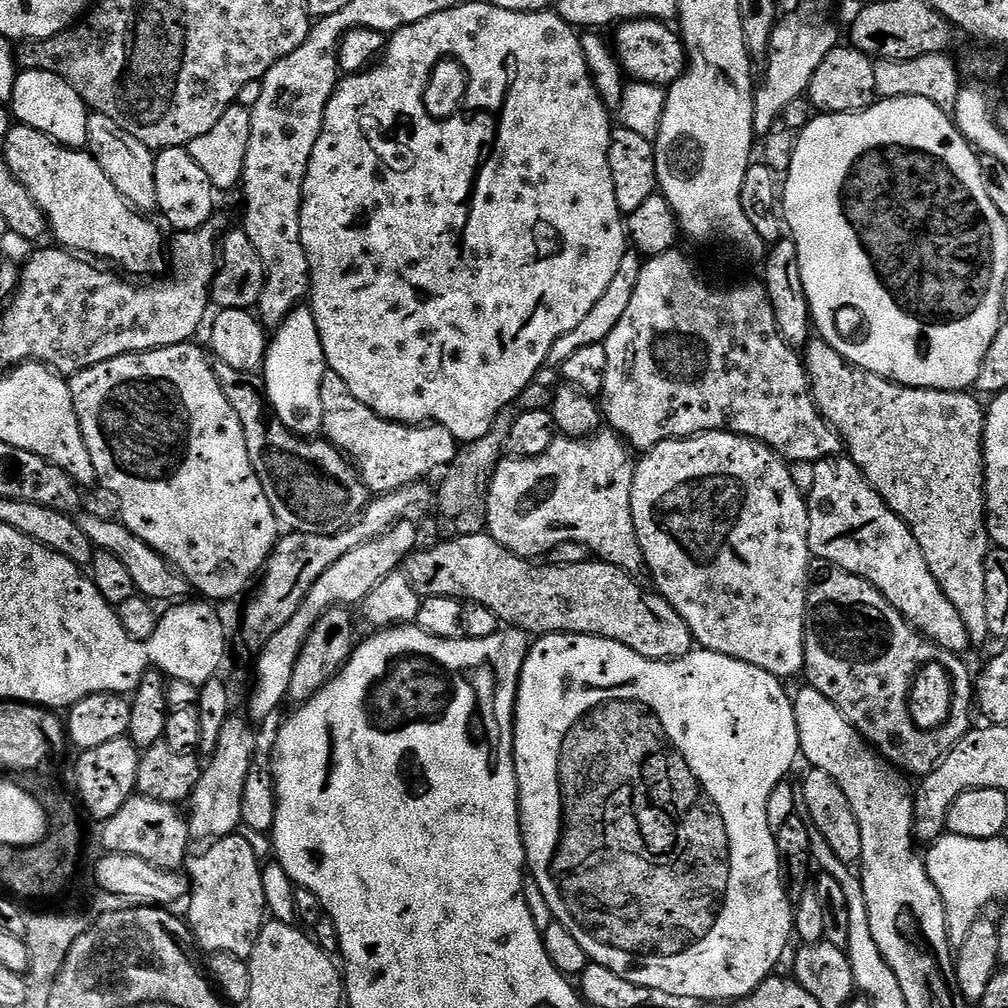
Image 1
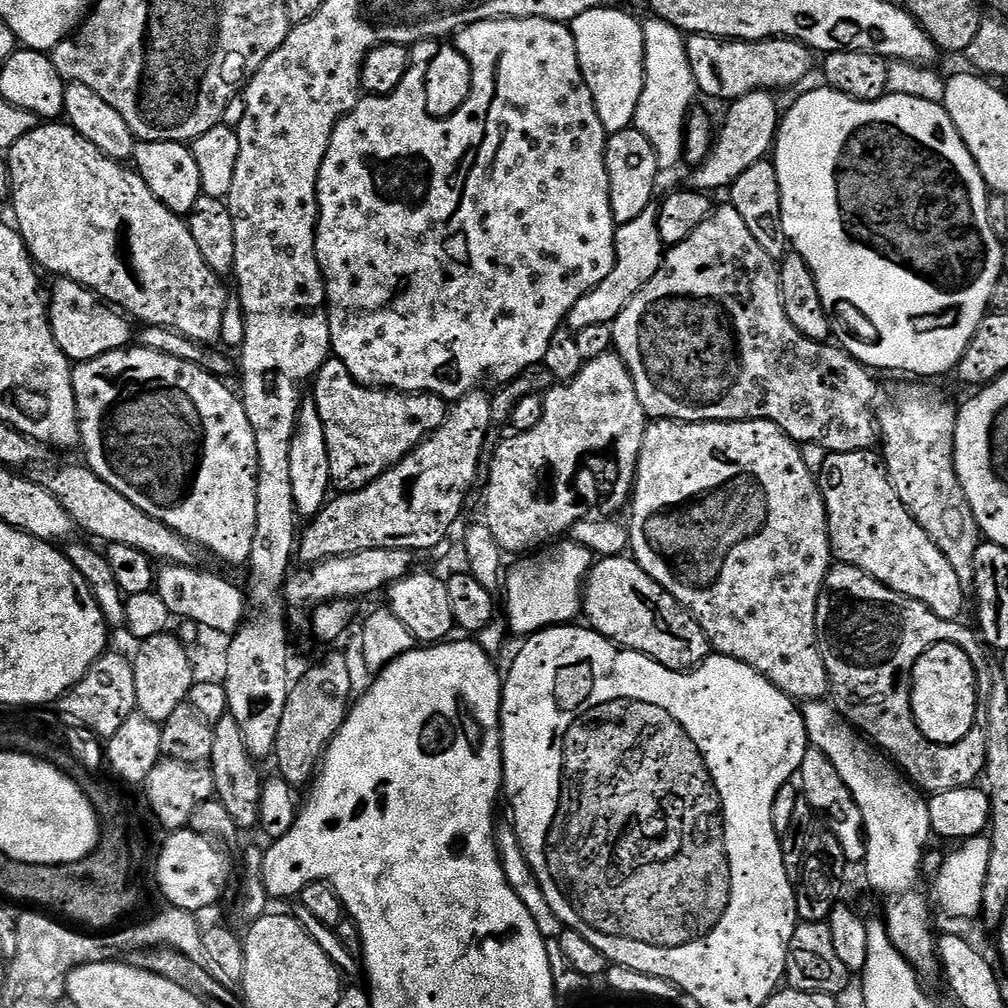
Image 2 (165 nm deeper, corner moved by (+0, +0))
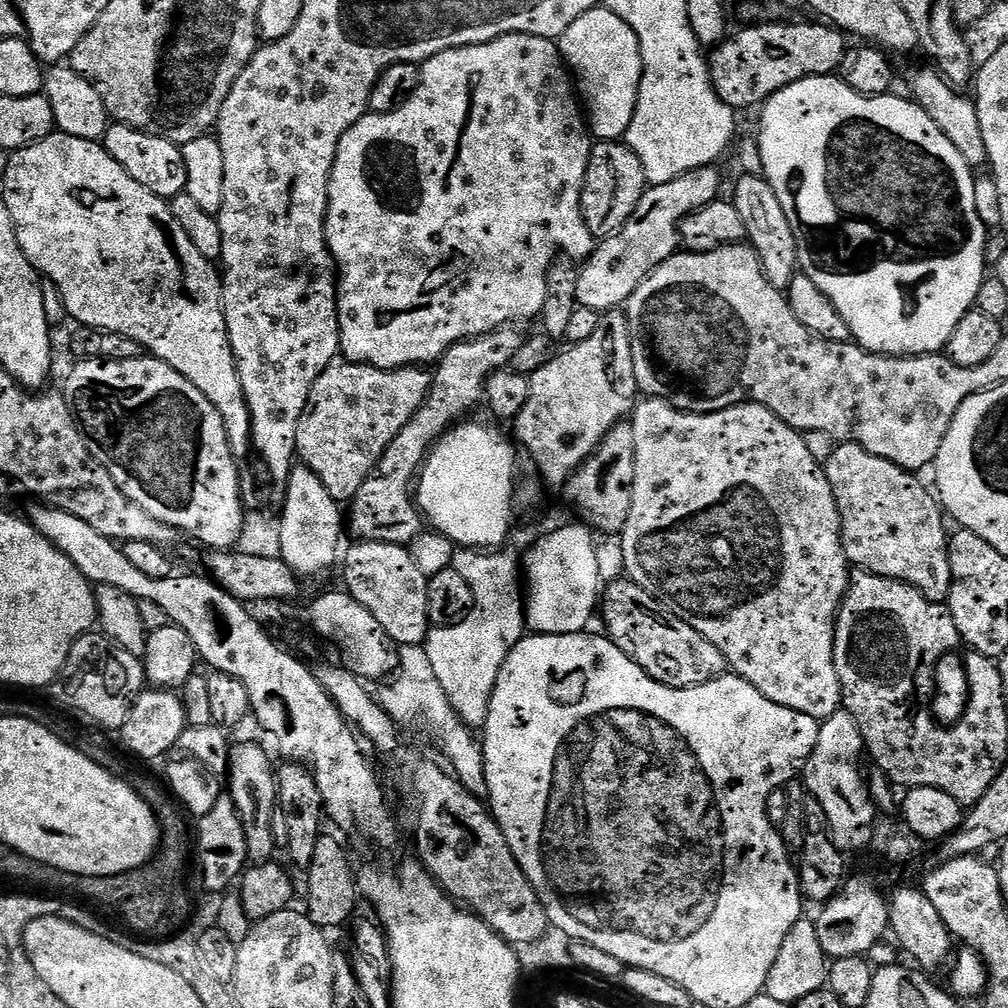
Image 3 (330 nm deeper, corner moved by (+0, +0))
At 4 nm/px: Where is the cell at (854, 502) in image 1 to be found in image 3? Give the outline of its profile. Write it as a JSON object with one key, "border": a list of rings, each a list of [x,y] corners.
{"border":[[[841,443],[830,454],[824,465],[830,486],[834,490],[834,502],[840,515],[842,546],[849,565],[857,569],[873,572],[891,580],[900,580],[917,588],[927,600],[943,604],[952,589],[950,558],[948,557],[949,529],[944,529],[945,513],[942,505],[931,491],[924,489],[919,475],[907,472],[894,462],[881,456],[870,454],[861,444]]]}

